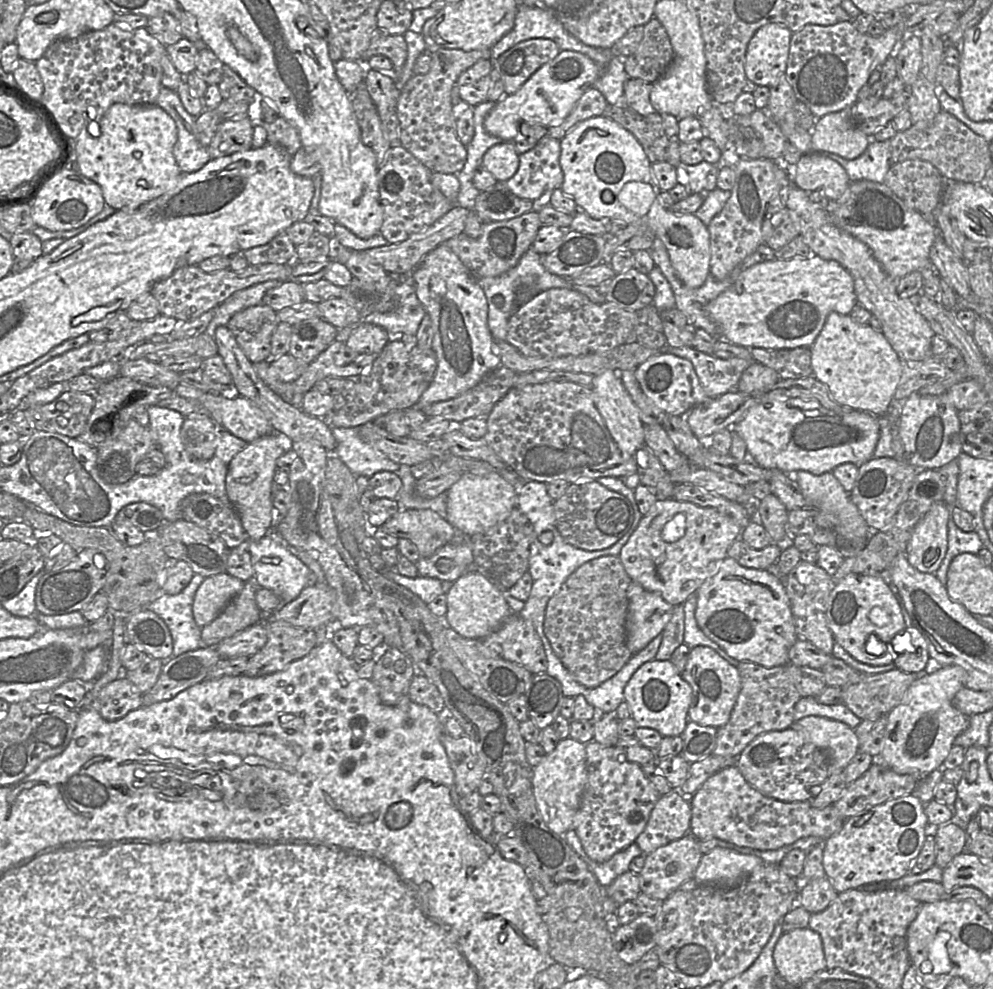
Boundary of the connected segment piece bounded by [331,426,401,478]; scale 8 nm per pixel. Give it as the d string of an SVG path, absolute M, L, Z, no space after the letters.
M358 426L332 428L337 446L333 453L340 458L355 476L372 477L381 471L395 472L401 465L361 439Z

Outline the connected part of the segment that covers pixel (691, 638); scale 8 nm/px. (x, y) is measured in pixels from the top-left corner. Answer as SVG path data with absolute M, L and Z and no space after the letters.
M691 595L683 604L684 609L684 644L690 649L696 646L707 646L712 648L719 656L729 664L737 667L739 661L730 657L718 644L708 638L698 626L695 618L697 606L696 595Z

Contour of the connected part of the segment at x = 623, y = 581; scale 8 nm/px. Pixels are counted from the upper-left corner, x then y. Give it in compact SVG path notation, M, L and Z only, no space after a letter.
M602 556L577 568L547 603L544 633L567 671L586 688L613 677L633 655L626 642L631 582L619 556Z

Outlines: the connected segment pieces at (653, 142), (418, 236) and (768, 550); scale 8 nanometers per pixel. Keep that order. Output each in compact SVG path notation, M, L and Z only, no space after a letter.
M608 104L603 116L612 119L633 134L643 147L650 163L666 160L671 139L665 133L661 114L655 112L644 116L629 107Z
M455 204L451 210L435 221L427 229L422 232L412 234L405 241L394 244L389 243L385 246L371 248L359 252L364 253L365 256L372 259L372 262L381 265L389 274L411 273L430 251L435 249L446 240L464 232L465 221L471 211L471 209L462 208Z
M741 538L736 539L727 551L727 557L746 568L767 570L775 564L781 553L780 547L771 543L763 549L753 549Z

